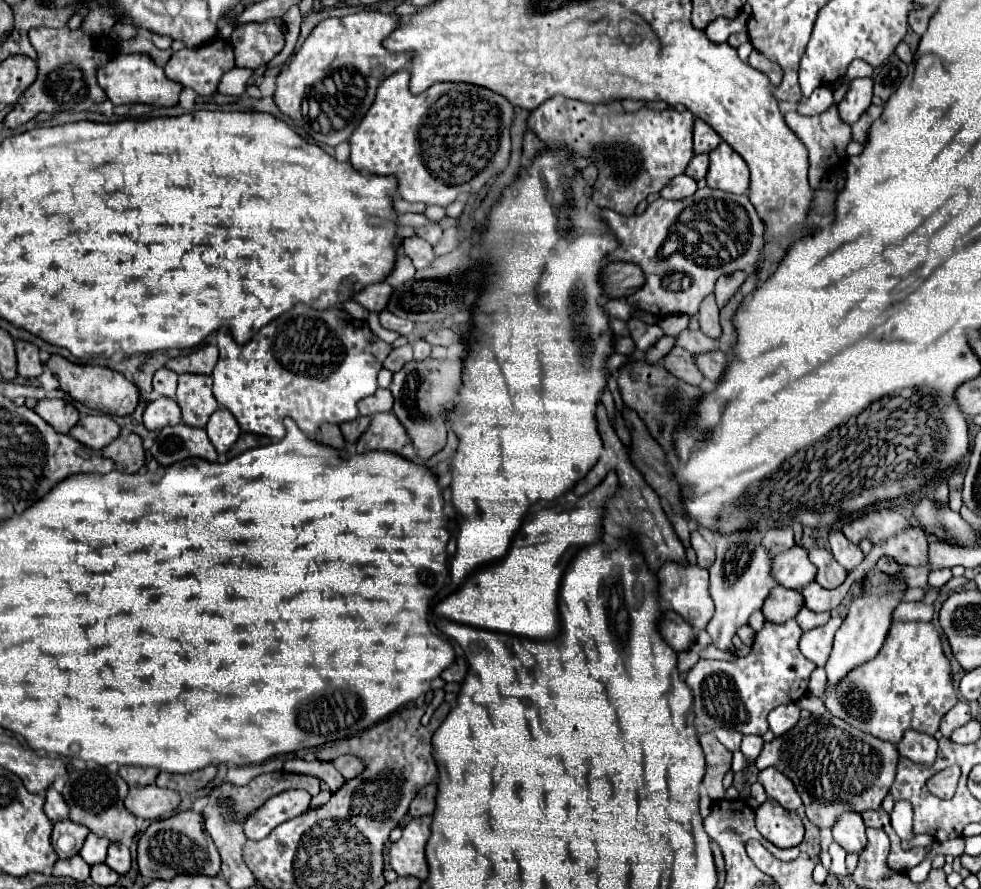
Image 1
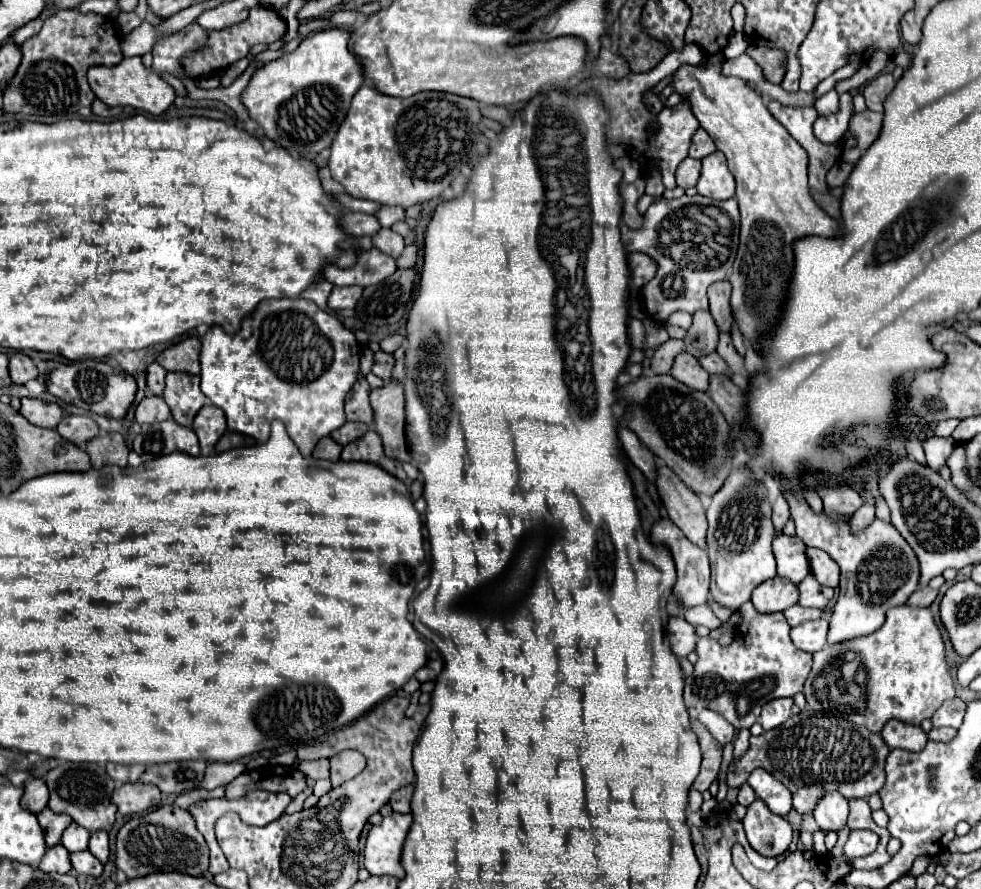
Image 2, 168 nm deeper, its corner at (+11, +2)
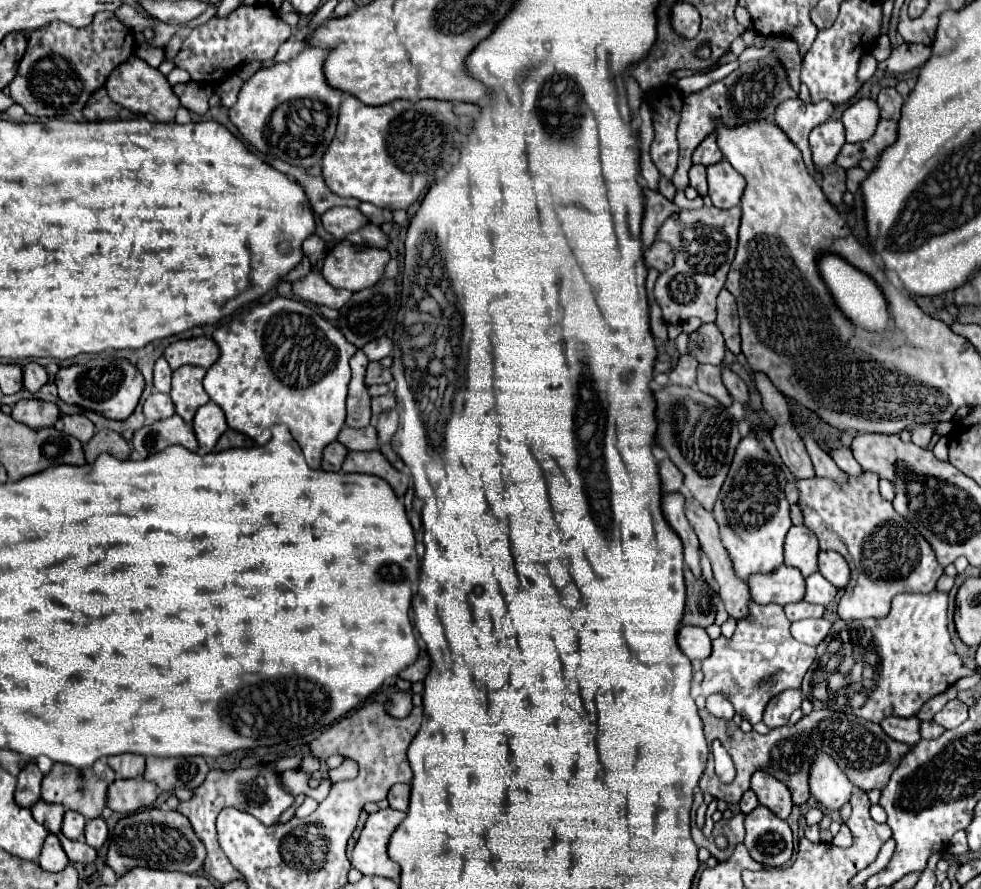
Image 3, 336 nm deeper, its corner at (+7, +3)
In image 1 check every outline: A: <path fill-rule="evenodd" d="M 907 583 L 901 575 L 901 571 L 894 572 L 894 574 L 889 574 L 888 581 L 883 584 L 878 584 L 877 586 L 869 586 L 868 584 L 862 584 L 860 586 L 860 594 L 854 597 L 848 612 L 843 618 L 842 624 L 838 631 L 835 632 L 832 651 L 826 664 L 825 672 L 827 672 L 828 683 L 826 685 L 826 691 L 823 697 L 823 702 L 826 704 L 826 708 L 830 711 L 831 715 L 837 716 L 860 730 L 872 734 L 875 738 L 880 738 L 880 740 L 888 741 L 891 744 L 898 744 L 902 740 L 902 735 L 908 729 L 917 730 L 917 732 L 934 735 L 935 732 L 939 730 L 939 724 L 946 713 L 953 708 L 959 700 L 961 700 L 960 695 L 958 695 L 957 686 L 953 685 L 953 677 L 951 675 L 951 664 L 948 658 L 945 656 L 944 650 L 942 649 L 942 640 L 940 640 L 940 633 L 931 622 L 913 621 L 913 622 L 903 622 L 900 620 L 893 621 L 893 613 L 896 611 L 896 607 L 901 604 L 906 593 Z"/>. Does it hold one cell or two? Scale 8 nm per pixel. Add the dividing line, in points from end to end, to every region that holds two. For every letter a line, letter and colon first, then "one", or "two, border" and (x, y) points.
A: two, border (893, 621), (881, 647), (873, 657), (857, 664), (838, 683), (831, 686), (827, 685)

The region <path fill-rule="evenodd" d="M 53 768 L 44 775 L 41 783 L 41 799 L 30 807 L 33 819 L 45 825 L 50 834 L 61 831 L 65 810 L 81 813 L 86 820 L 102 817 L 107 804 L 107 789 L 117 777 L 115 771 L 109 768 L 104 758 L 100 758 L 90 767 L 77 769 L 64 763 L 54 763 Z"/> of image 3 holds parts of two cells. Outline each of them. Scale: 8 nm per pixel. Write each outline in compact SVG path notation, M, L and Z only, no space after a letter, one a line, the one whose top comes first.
M100 758L90 767L77 769L64 763L54 763L53 768L44 775L41 783L41 799L46 803L61 804L66 810L81 813L86 820L102 817L107 804L107 789L117 777L104 758Z
M39 799L30 809L31 814L33 814L33 819L37 823L45 825L46 829L50 831L50 834L57 834L61 831L66 810L61 804L46 803L43 799Z

